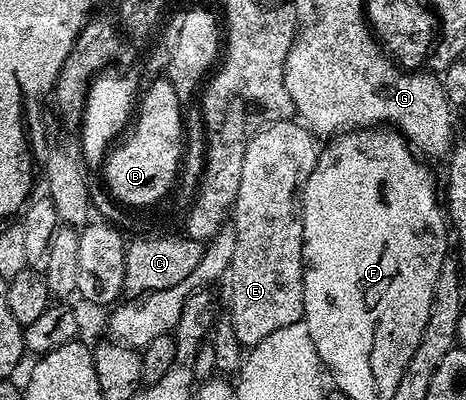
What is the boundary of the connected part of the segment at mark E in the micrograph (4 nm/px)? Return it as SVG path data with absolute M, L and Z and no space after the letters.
M291 118L289 120L281 120L275 124L268 124L260 129L248 142L248 150L244 150L244 166L242 167L242 177L240 178L240 190L236 194L232 209L232 227L236 234L236 251L232 253L232 262L230 263L230 271L228 273L228 281L230 280L230 309L228 309L228 315L232 326L236 330L236 338L244 346L253 346L264 342L264 338L268 338L268 334L276 334L276 330L284 330L284 326L292 326L303 319L302 273L304 271L304 261L302 258L300 197L302 195L302 187L306 185L306 180L312 174L312 170L318 161L320 148L319 145L314 145L314 142L316 142L315 134L304 123Z

